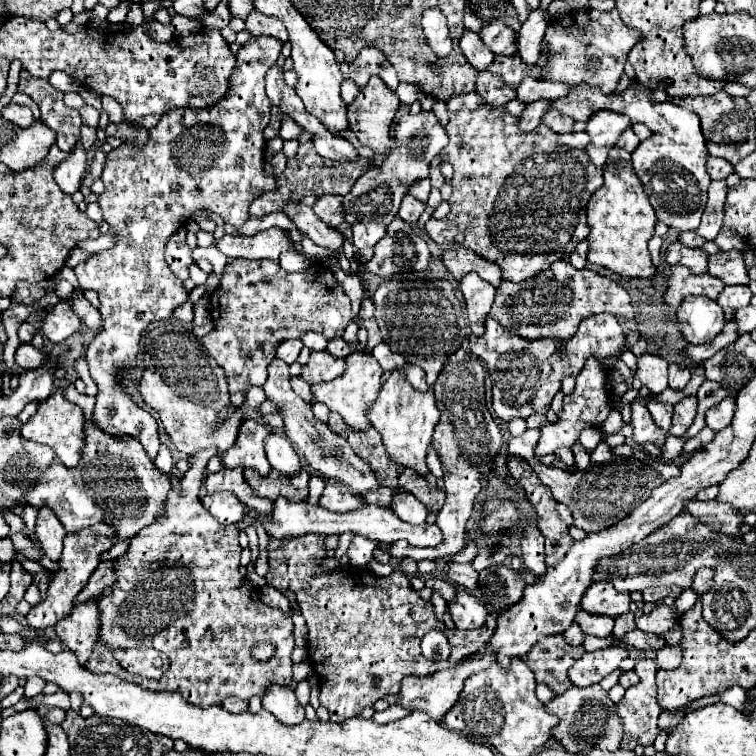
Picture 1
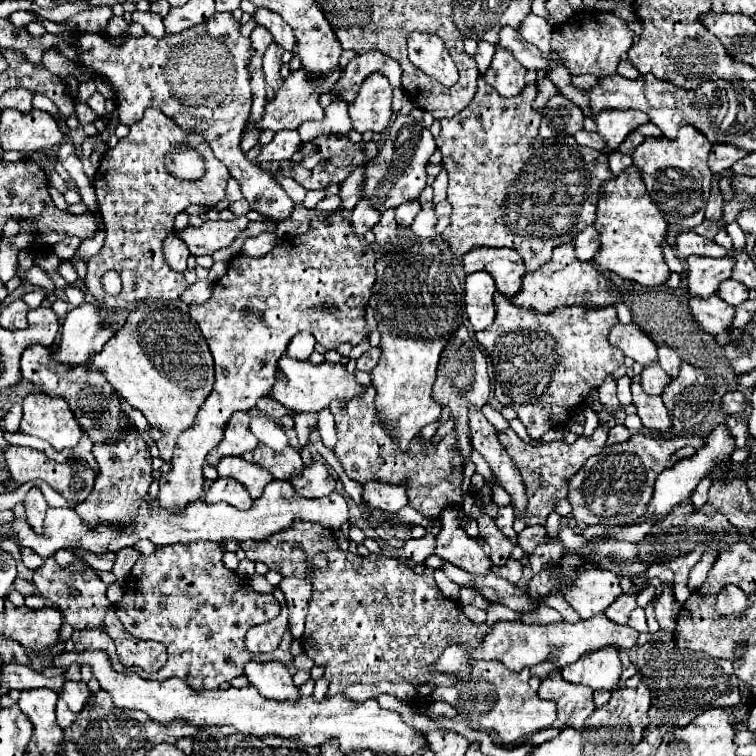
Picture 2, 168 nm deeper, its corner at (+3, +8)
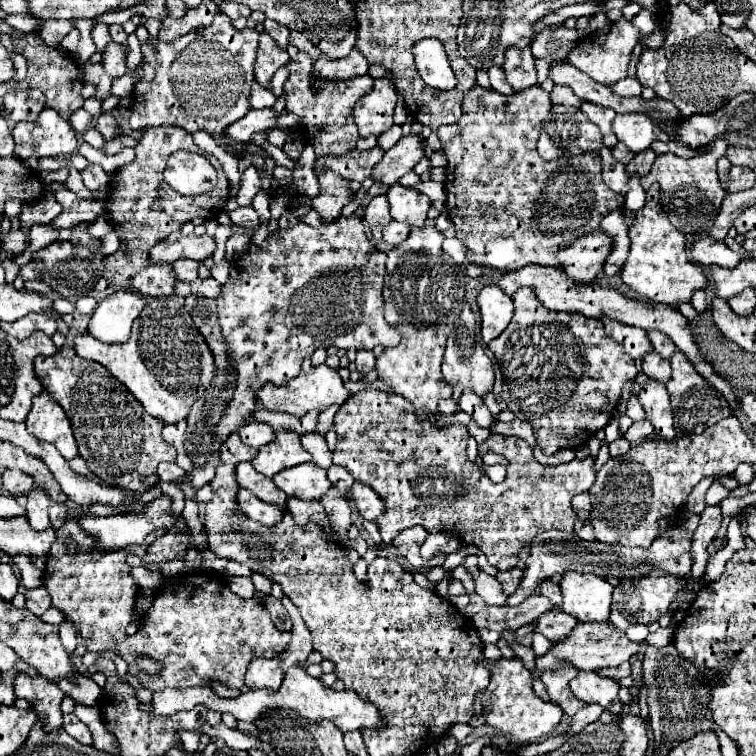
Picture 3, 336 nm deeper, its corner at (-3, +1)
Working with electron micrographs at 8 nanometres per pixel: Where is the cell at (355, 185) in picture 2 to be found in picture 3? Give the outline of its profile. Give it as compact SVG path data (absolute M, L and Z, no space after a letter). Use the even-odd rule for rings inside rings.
M421 135L401 137L397 145L385 153L383 161L373 169L371 177L375 177L375 181L383 181L385 185L397 183L399 177L409 173L425 157L421 143L425 143L425 137Z

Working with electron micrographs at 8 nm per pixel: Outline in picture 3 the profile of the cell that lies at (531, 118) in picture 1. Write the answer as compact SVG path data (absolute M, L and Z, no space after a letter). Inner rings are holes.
M555 85L553 91L551 91L551 103L553 103L553 105L571 105L571 107L579 107L579 105L581 105L581 99L577 99L577 97L573 95L573 91L569 91L569 87Z

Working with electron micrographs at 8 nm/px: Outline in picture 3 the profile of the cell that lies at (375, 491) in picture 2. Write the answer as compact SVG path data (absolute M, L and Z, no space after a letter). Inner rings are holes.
M353 483L351 491L347 491L347 495L349 495L349 501L355 503L359 515L367 521L373 521L375 517L383 515L383 511L385 511L381 497L377 497L377 493L371 487L365 487L361 483Z

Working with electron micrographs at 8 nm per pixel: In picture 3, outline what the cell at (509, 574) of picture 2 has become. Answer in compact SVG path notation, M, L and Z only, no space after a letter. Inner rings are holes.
M513 567L513 569L507 569L507 571L501 571L495 575L497 581L503 585L503 593L505 595L513 595L515 589L519 587L521 583L521 577L523 577L523 571L519 567Z

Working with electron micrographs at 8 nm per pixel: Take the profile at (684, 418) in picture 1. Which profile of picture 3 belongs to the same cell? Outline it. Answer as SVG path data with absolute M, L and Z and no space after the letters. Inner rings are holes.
M677 349L671 359L671 379L667 383L667 391L671 397L671 407L673 407L673 419L675 419L675 431L677 435L689 435L689 433L701 433L705 427L717 423L721 417L733 415L727 399L709 385L707 379L703 379L693 365L687 361L685 355Z

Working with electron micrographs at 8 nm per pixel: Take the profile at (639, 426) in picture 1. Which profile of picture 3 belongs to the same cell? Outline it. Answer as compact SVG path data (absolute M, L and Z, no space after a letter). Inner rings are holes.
M649 379L641 387L637 399L647 413L647 419L653 423L655 435L659 439L675 439L673 411L671 411L671 405L669 405L669 395L667 395L665 385Z

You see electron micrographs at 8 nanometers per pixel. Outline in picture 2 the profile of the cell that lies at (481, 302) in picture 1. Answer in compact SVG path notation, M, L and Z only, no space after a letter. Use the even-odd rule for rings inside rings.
M473 272L465 280L465 304L473 330L485 330L493 324L495 282L489 272Z

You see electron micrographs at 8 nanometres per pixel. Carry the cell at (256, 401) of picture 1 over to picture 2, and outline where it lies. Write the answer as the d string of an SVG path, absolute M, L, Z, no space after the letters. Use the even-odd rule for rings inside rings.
M269 396L259 398L259 400L257 400L257 408L259 408L265 416L269 416L269 418L281 418L281 416L289 414L289 410L287 410L287 408L279 406L279 404L277 404L275 400L271 400Z

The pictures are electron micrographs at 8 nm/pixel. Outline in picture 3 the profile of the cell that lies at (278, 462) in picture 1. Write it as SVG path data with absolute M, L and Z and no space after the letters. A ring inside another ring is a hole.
M249 421L245 423L245 427L241 427L241 431L237 431L241 441L249 447L263 447L265 443L271 443L275 439L275 431L271 429L271 425L267 423L259 423L259 421Z

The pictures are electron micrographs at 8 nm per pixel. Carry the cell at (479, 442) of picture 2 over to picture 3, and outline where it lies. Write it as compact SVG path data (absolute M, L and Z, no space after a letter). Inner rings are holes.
M463 391L461 399L459 399L459 407L461 407L461 411L469 413L479 427L491 427L493 415L491 415L491 411L487 409L487 405L483 403L483 399L477 393Z

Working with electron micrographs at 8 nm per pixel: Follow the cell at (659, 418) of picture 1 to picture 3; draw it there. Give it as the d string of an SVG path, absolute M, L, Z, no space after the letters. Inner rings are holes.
M651 351L649 355L645 355L645 359L641 359L643 363L643 373L649 379L657 379L661 383L667 383L671 377L671 367L669 367L669 359L661 359L655 351Z

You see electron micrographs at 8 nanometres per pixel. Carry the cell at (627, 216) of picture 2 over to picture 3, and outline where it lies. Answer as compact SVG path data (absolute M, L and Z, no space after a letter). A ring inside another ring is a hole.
M647 201L647 205L637 211L635 225L629 229L629 237L631 251L627 263L623 265L621 279L639 295L655 303L667 303L677 307L681 303L689 303L697 289L707 287L707 275L703 273L703 269L687 259L685 235L669 223L657 201Z

